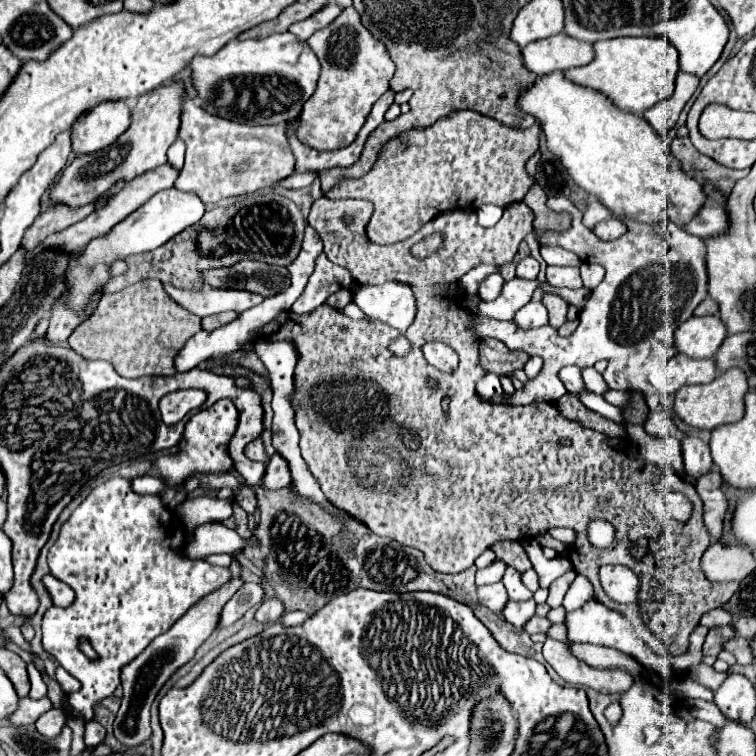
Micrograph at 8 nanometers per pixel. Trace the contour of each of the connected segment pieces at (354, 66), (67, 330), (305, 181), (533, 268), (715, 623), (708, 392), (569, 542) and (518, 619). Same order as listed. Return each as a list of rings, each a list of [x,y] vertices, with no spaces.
[[[352,6],[344,8],[342,14],[328,24],[328,28],[314,32],[306,44],[318,56],[322,70],[316,92],[304,102],[298,116],[296,138],[316,150],[346,148],[358,136],[374,102],[390,90],[394,62],[380,40],[376,40],[368,28],[362,26],[360,14]]]
[[[56,302],[52,308],[52,316],[50,316],[50,326],[46,332],[46,340],[50,344],[58,344],[58,342],[66,342],[68,336],[72,334],[72,330],[84,322],[86,316],[78,314],[74,310],[66,310],[62,302]]]
[[[312,172],[310,174],[294,174],[294,176],[286,176],[278,186],[286,188],[286,190],[290,190],[290,188],[298,190],[298,188],[304,188],[304,186],[312,184],[316,178],[318,178],[318,174],[312,174]]]
[[[532,256],[520,260],[518,266],[516,266],[516,276],[524,278],[524,280],[536,280],[536,276],[538,276],[538,262]]]
[[[718,608],[718,610],[712,610],[708,614],[702,616],[700,624],[706,626],[706,628],[718,628],[718,626],[726,626],[732,622],[732,614],[726,612],[724,608]]]
[[[730,368],[722,376],[718,376],[714,382],[704,386],[684,386],[676,394],[674,412],[690,426],[714,430],[722,424],[738,422],[744,416],[744,394],[748,392],[746,376],[740,368]]]
[[[552,528],[548,531],[548,533],[555,539],[558,539],[559,541],[563,542],[563,544],[567,547],[573,547],[574,542],[576,539],[576,534],[574,530],[570,528]]]
[[[508,600],[508,604],[504,606],[502,616],[516,628],[522,630],[522,626],[534,616],[536,610],[536,602],[534,600],[524,600],[524,602],[512,602]]]

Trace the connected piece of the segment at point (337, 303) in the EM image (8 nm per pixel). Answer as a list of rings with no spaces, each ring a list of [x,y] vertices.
[[[342,288],[342,290],[338,290],[336,294],[332,294],[325,303],[342,310],[350,300],[352,300],[352,292],[350,292],[350,290],[346,290],[346,288]]]

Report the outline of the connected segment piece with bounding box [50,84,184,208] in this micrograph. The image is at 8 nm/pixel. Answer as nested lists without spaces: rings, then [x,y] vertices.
[[[182,84],[160,86],[144,96],[138,98],[136,106],[132,108],[132,124],[130,128],[108,148],[84,156],[76,156],[72,164],[56,176],[50,200],[54,204],[64,204],[68,208],[78,208],[84,204],[96,202],[102,194],[106,194],[118,180],[134,180],[136,176],[166,164],[166,150],[178,138],[180,128],[180,106],[184,98]]]

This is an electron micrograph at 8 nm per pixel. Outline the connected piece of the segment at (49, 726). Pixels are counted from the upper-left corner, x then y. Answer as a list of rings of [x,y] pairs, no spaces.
[[[52,708],[48,714],[44,714],[38,722],[36,728],[40,730],[40,734],[44,736],[58,736],[58,732],[62,730],[62,726],[66,724],[66,714],[58,708]]]

